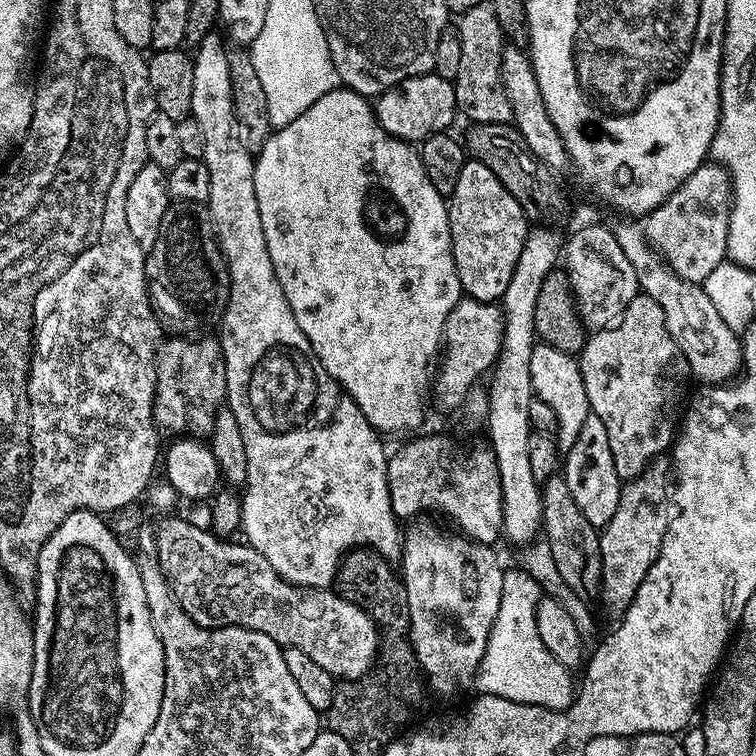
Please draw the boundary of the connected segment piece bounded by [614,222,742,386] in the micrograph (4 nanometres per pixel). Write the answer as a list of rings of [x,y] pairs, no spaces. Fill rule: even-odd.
[[[636,222],[628,223],[632,224],[615,225],[618,245],[622,246],[623,253],[637,274],[639,291],[654,298],[654,302],[662,306],[662,314],[666,314],[666,326],[680,348],[680,353],[684,355],[689,373],[704,380],[700,382],[708,386],[720,386],[731,381],[742,368],[741,337],[722,320],[703,287],[699,284],[688,284],[680,276],[675,276],[645,239],[643,227]]]

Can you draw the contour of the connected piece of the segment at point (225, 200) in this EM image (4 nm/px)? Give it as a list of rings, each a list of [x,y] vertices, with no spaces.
[[[216,34],[202,38],[202,42],[194,49],[192,61],[194,78],[192,79],[192,110],[190,116],[200,124],[201,138],[204,140],[204,155],[202,157],[206,170],[210,170],[210,194],[206,207],[214,221],[214,231],[224,259],[228,262],[228,305],[222,310],[224,321],[220,324],[218,343],[220,355],[224,362],[224,386],[226,389],[226,407],[232,411],[234,418],[238,418],[238,430],[242,430],[242,446],[246,446],[246,484],[242,488],[242,529],[243,539],[248,547],[258,550],[270,566],[274,566],[283,580],[289,584],[302,587],[331,589],[336,579],[336,571],[345,555],[352,549],[371,549],[396,566],[402,560],[402,528],[399,528],[398,517],[390,506],[390,490],[388,489],[388,456],[384,452],[384,444],[375,428],[358,410],[351,396],[336,383],[335,378],[326,371],[322,362],[312,352],[308,345],[306,334],[294,322],[294,314],[290,310],[290,302],[286,302],[286,294],[282,294],[282,286],[274,274],[274,262],[270,262],[270,250],[266,250],[266,234],[262,234],[262,214],[258,214],[258,198],[254,194],[254,163],[253,153],[242,146],[242,138],[238,138],[238,126],[234,118],[234,102],[230,90],[230,66],[228,65],[229,49],[224,48],[222,41]]]

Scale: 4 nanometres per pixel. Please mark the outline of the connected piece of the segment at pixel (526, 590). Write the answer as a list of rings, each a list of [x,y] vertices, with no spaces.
[[[523,566],[505,567],[503,571],[501,601],[476,672],[475,691],[485,696],[506,698],[510,702],[567,710],[572,707],[574,699],[573,673],[564,668],[562,662],[546,650],[542,638],[538,638],[536,604],[542,599],[540,584]]]

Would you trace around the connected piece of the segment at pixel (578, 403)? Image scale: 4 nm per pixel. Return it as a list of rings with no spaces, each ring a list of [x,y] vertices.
[[[537,343],[530,354],[530,382],[533,397],[546,402],[546,406],[550,406],[550,410],[554,410],[556,446],[561,453],[568,453],[570,446],[574,446],[574,442],[578,442],[582,422],[586,422],[586,418],[590,414],[579,359],[562,350],[554,350],[554,346],[549,344]]]

